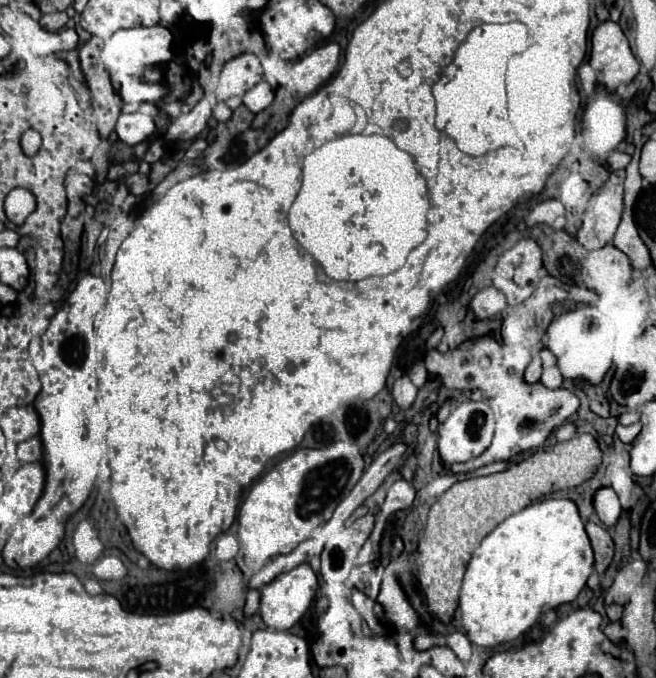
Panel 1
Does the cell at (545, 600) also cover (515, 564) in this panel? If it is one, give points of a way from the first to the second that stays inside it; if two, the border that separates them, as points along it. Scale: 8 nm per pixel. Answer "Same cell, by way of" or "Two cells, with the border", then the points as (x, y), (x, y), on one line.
Same cell, by way of (545, 581)

